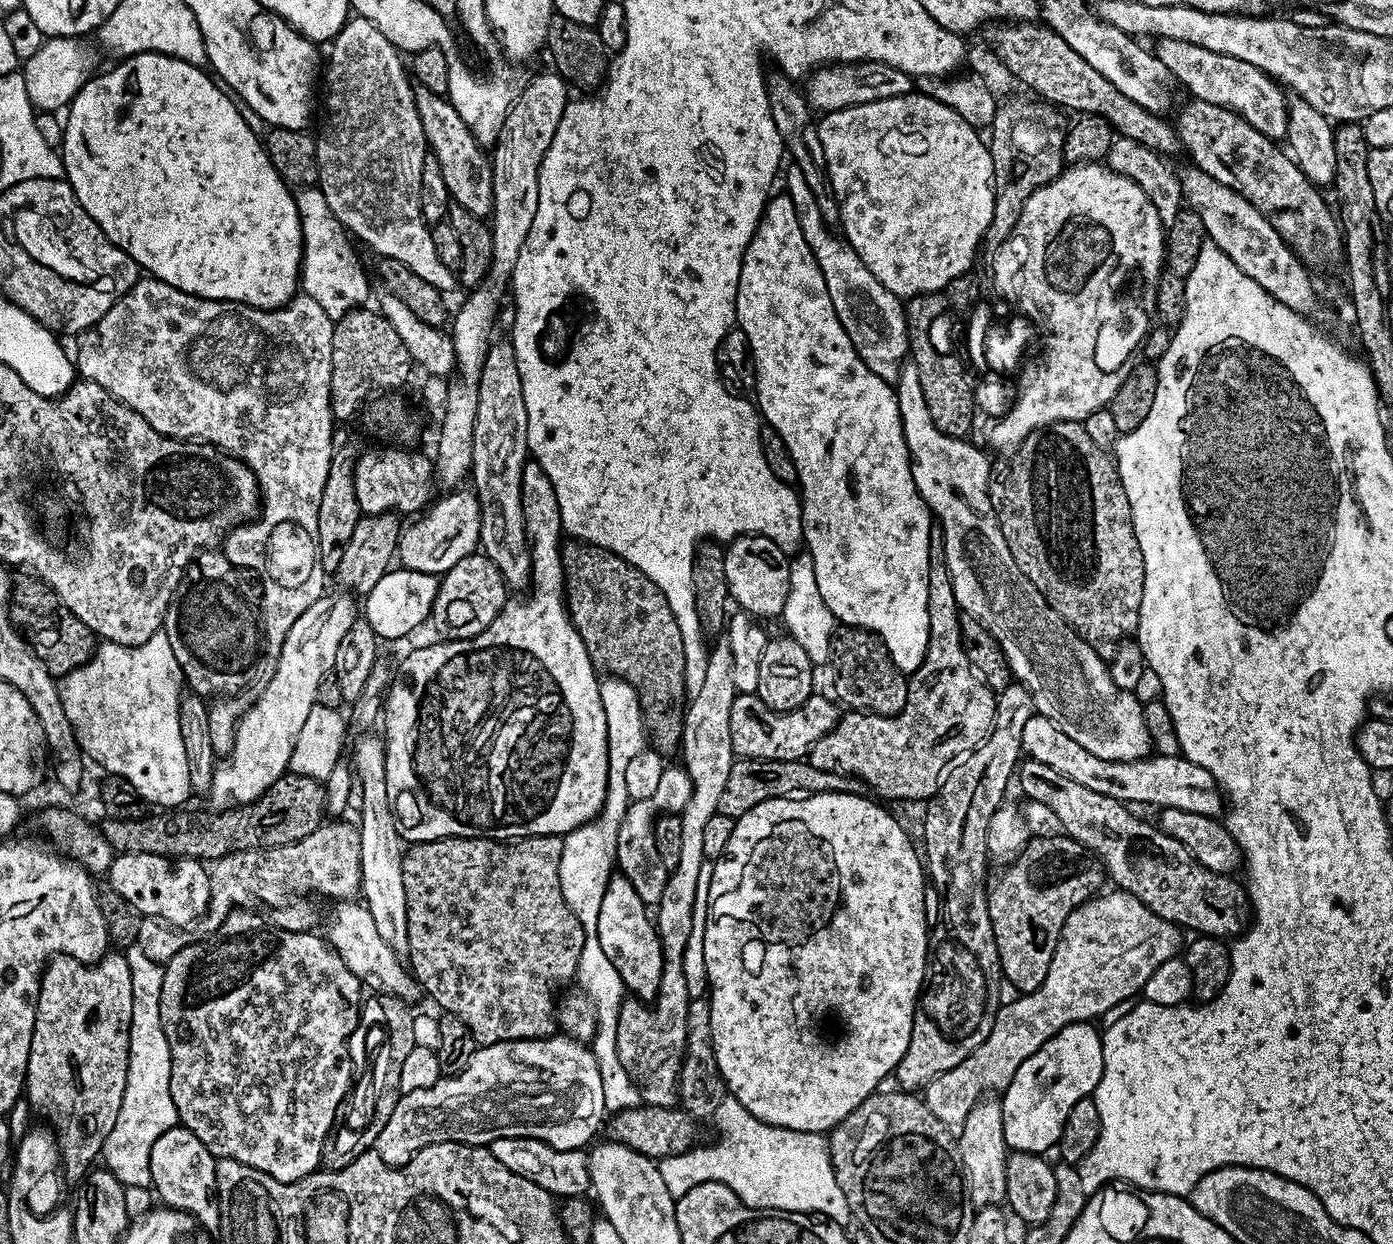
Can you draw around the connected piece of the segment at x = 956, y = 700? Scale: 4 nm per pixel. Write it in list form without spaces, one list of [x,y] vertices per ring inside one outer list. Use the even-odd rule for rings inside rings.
[[[938,526],[930,530],[928,609],[930,638],[926,658],[919,670],[911,673],[910,691],[904,709],[897,716],[845,711],[840,723],[818,738],[806,757],[808,763],[818,770],[855,776],[871,791],[873,788],[877,797],[885,796],[880,797],[885,801],[931,800],[940,789],[940,781],[950,765],[975,750],[996,721],[997,693],[987,688],[972,671],[962,646],[962,613],[954,598],[954,586],[946,566],[944,539]]]

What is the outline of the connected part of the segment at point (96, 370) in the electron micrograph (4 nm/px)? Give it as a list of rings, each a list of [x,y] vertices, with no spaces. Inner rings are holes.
[[[141,278],[136,281],[136,285],[130,289],[102,318],[94,327],[87,328],[79,333],[78,340],[80,345],[74,351],[74,363],[76,371],[83,379],[98,382],[113,398],[121,400],[130,410],[142,414],[146,422],[154,430],[158,430],[164,436],[172,436],[176,440],[190,440],[193,442],[203,442],[205,444],[215,444],[221,452],[228,453],[238,460],[244,461],[248,468],[256,475],[256,480],[260,483],[260,495],[262,497],[262,507],[260,515],[255,520],[240,525],[224,537],[222,551],[224,556],[231,562],[233,569],[253,568],[261,576],[264,593],[258,603],[258,619],[262,625],[262,663],[255,669],[252,683],[238,692],[234,696],[225,696],[211,701],[208,709],[211,745],[217,757],[228,758],[232,755],[232,747],[236,741],[236,727],[239,726],[241,718],[249,708],[255,704],[256,700],[266,690],[270,678],[276,670],[276,660],[280,657],[280,648],[286,642],[286,634],[290,634],[290,626],[314,606],[321,596],[325,595],[324,579],[326,573],[322,566],[320,557],[320,547],[318,546],[318,502],[322,502],[322,486],[326,486],[326,478],[330,470],[334,443],[332,444],[332,424],[334,417],[332,414],[332,403],[330,402],[330,374],[331,374],[331,334],[334,321],[314,302],[314,298],[297,294],[284,305],[283,308],[255,308],[249,304],[239,304],[233,300],[207,300],[194,294],[186,294],[174,286],[170,286],[161,280],[151,278]]]

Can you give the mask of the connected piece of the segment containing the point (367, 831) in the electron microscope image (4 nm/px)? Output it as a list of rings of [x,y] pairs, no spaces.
[[[375,731],[362,734],[356,744],[351,745],[351,763],[354,774],[365,784],[365,801],[358,813],[360,829],[360,886],[363,903],[378,926],[378,934],[404,958],[409,955],[408,923],[406,922],[406,886],[402,886],[402,841],[400,829],[396,827],[396,817],[392,803],[386,794],[386,762],[384,761],[384,744]]]

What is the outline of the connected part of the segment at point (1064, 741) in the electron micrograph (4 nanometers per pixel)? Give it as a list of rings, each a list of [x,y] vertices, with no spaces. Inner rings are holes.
[[[1033,714],[1030,722],[1026,722],[1022,742],[1024,743],[1024,752],[1027,759],[1042,762],[1042,766],[1050,766],[1050,770],[1058,770],[1058,774],[1066,774],[1066,778],[1074,778],[1074,782],[1080,783],[1081,786],[1087,786],[1089,790],[1094,790],[1098,794],[1106,794],[1110,798],[1123,802],[1125,805],[1157,804],[1157,809],[1160,810],[1177,808],[1178,810],[1186,810],[1203,816],[1219,817],[1221,815],[1222,789],[1220,785],[1212,777],[1210,770],[1202,770],[1202,766],[1190,762],[1185,756],[1161,756],[1156,754],[1151,758],[1127,760],[1126,762],[1098,758],[1094,754],[1090,754],[1090,750],[1078,746],[1078,742],[1074,742],[1074,738],[1062,734],[1062,730],[1057,724],[1050,722],[1045,716],[1039,714]]]

